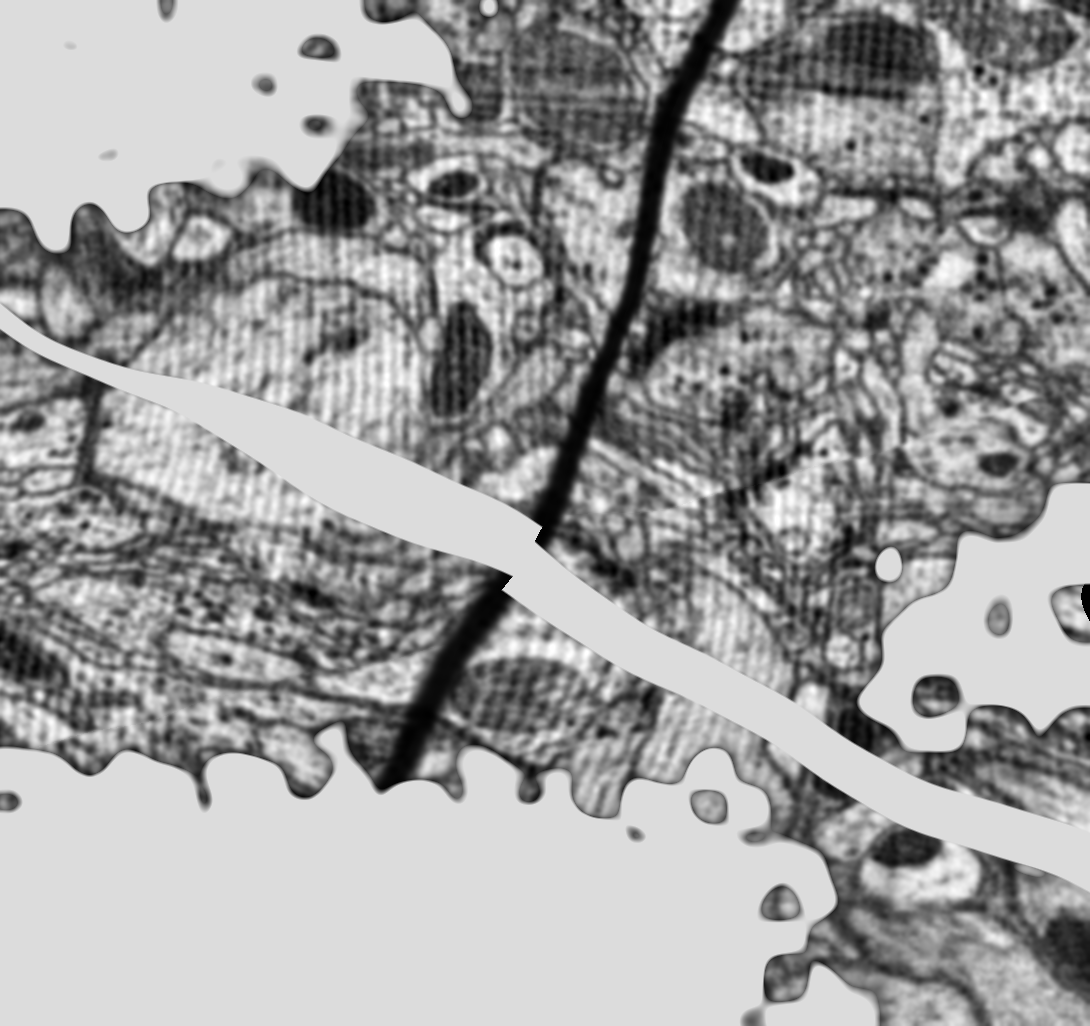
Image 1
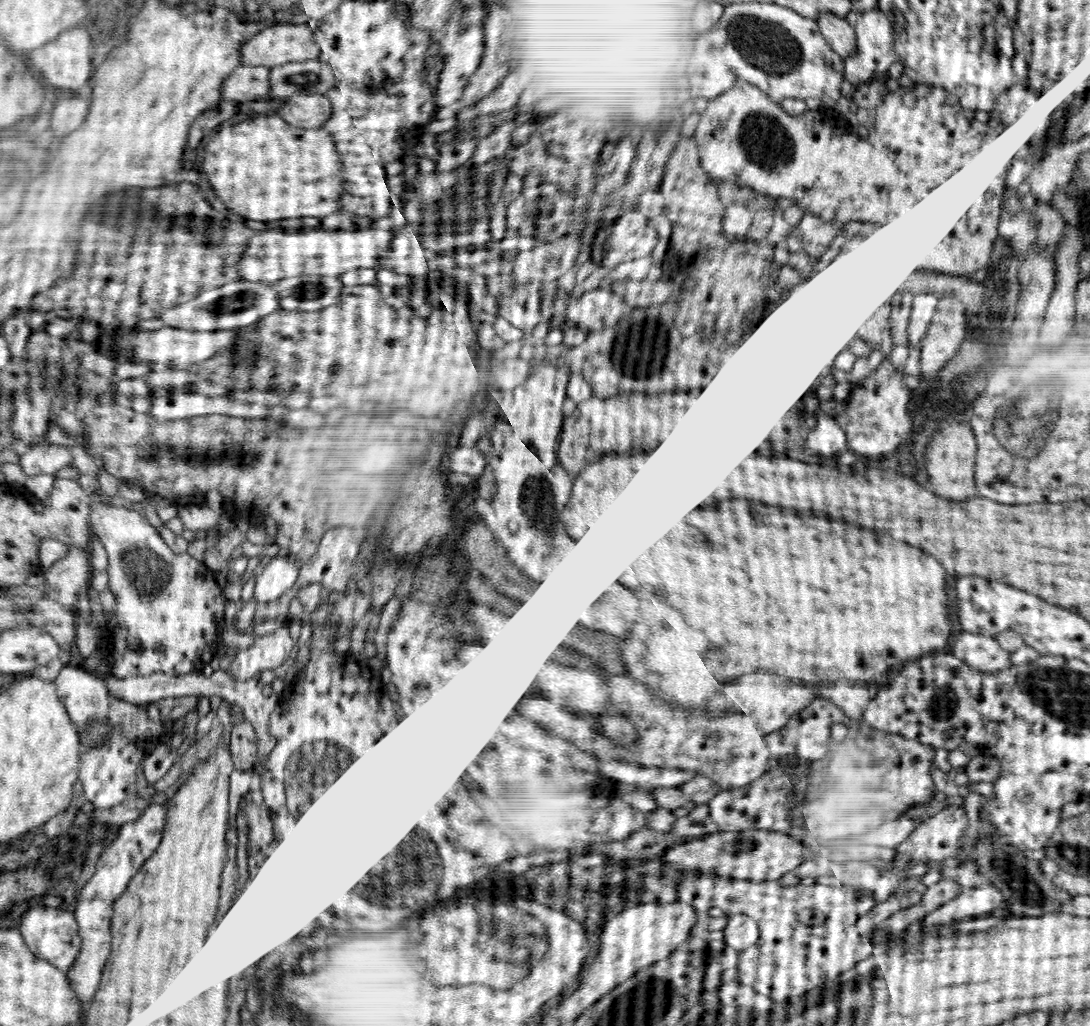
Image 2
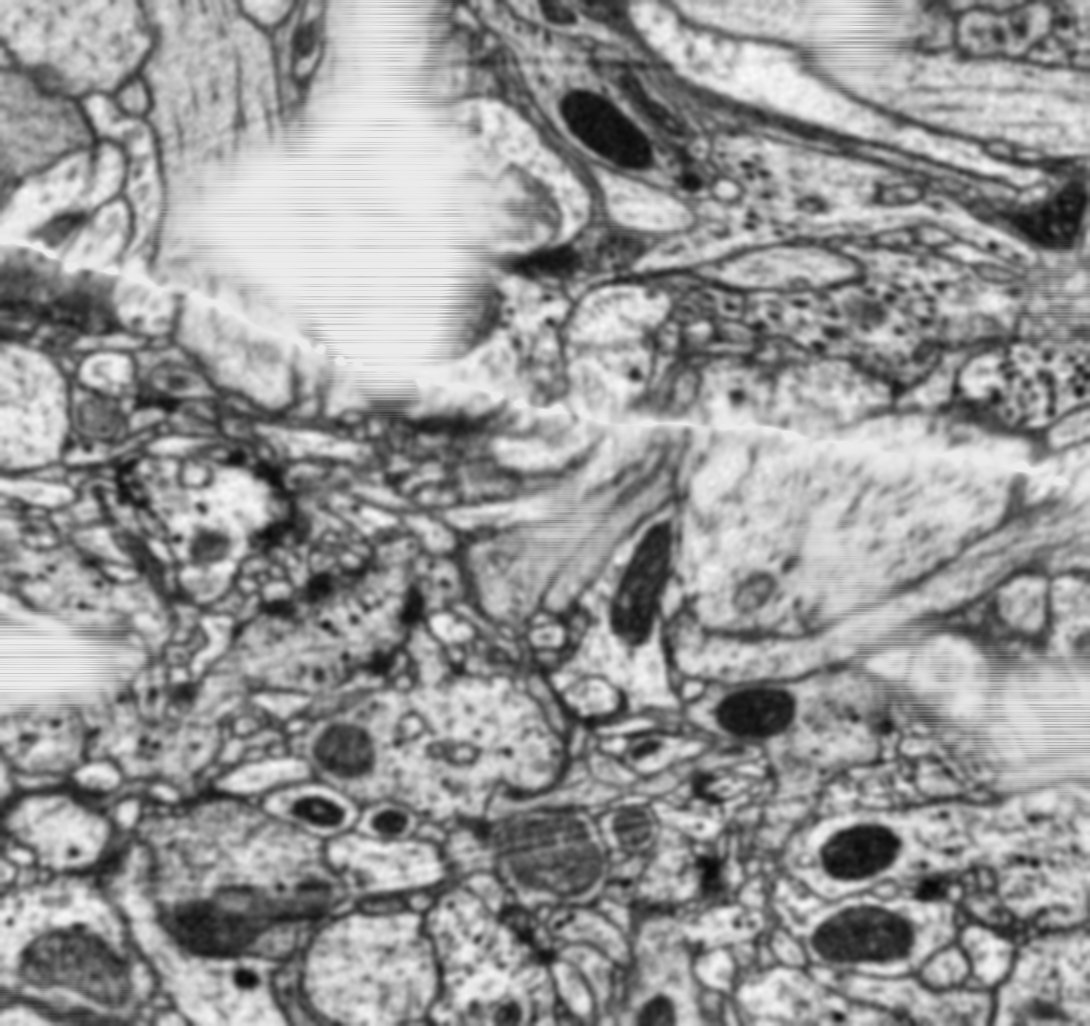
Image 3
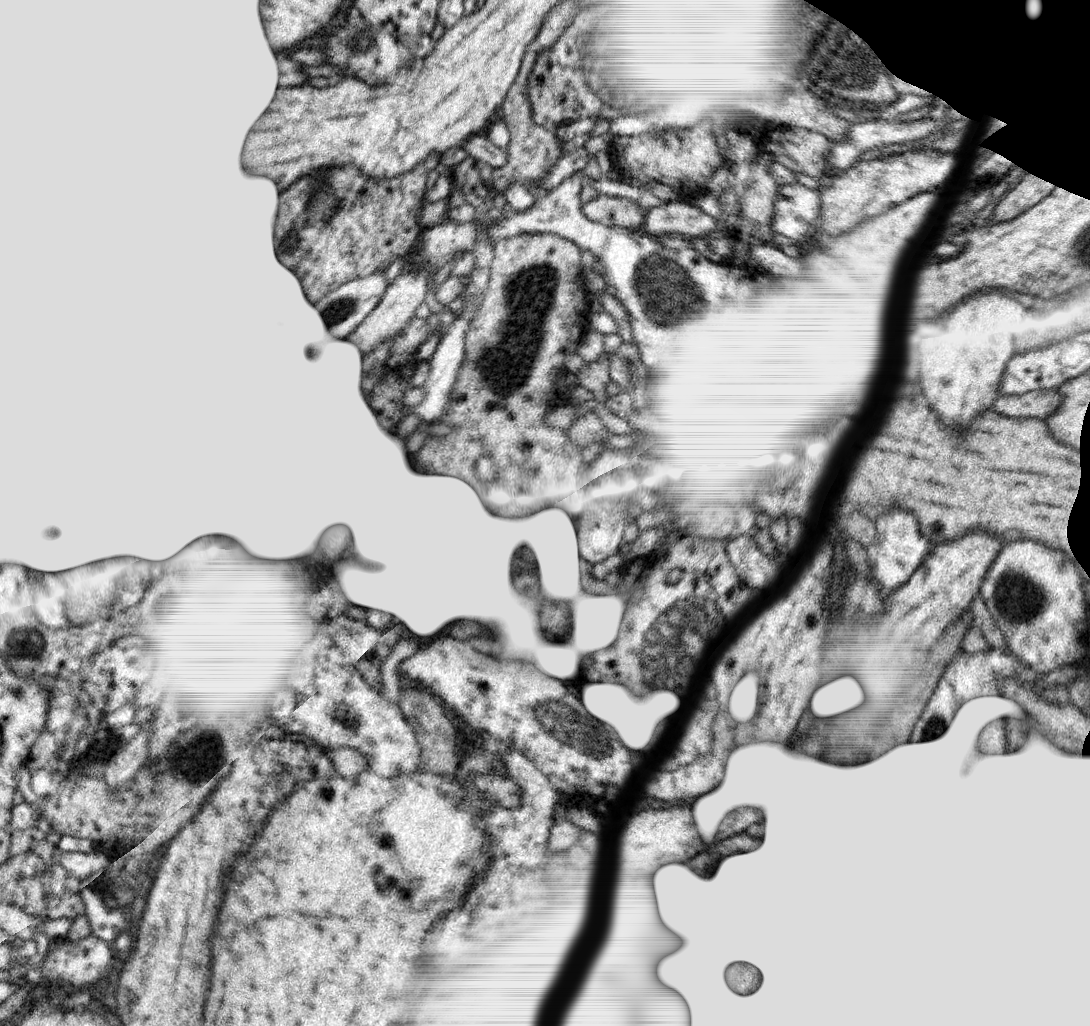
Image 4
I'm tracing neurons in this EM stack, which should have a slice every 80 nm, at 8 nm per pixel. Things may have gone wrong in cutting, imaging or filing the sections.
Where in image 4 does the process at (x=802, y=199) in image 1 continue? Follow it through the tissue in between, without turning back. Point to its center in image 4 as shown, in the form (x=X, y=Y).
(x=335, y=317)

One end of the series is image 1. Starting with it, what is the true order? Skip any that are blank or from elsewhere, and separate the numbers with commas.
1, 3, 2, 4

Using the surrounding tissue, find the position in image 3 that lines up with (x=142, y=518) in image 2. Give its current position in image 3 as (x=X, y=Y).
(x=226, y=594)

